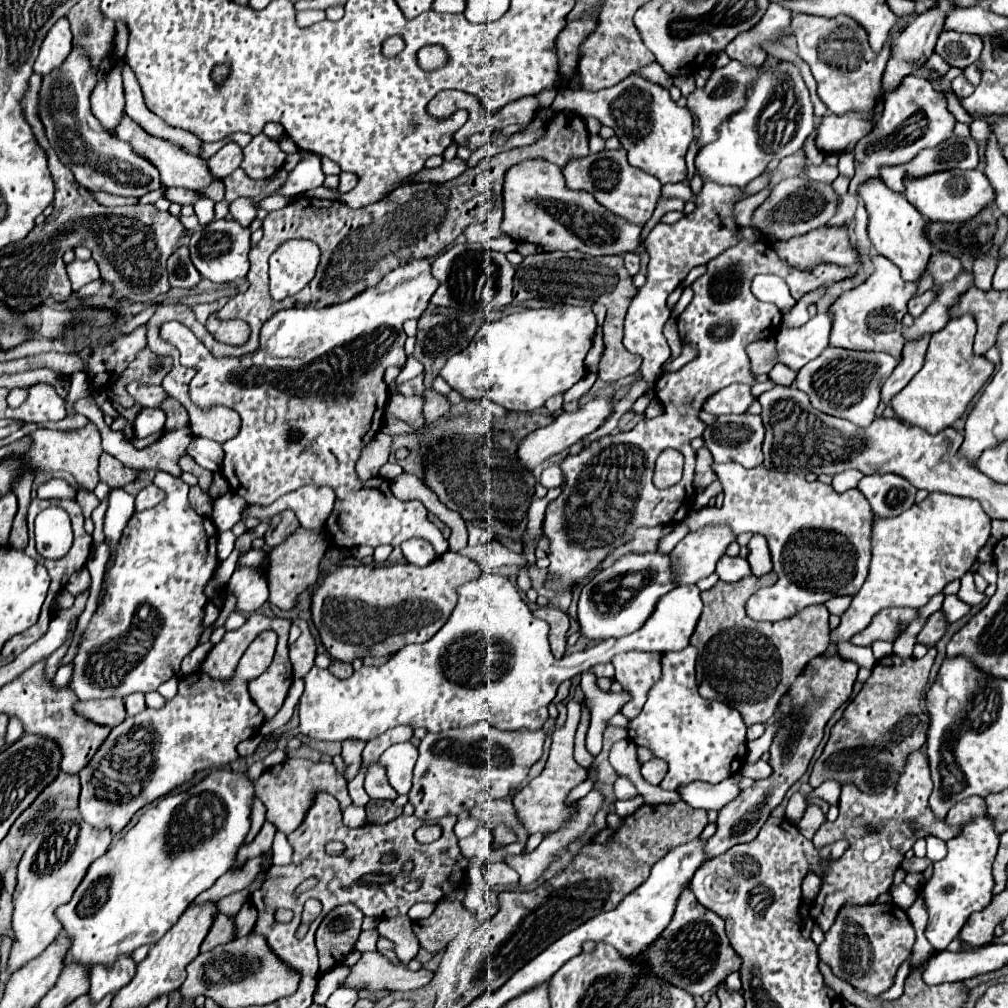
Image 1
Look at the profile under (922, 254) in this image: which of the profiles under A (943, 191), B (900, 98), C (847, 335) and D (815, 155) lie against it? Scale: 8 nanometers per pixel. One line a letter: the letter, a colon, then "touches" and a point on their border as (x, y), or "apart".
A: touches (915, 208)
B: touches (868, 177)
C: touches (895, 265)
D: apart

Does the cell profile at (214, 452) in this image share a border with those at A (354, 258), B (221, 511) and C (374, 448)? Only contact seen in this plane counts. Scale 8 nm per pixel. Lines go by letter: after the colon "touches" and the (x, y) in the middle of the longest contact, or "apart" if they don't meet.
A: touches (207, 438)
B: apart
C: apart

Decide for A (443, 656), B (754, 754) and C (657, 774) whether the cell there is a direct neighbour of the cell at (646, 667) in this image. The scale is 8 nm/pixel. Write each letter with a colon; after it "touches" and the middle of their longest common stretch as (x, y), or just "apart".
A: touches (635, 650)
B: apart
C: apart

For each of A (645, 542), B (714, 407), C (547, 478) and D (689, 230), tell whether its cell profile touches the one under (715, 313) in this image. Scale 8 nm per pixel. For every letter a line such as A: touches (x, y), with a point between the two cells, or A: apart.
A: touches (632, 537)
B: touches (724, 387)
C: touches (562, 473)
D: touches (721, 252)

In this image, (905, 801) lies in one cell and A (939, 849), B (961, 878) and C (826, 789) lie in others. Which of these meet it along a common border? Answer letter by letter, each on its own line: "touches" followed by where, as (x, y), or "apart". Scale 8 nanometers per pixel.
A: touches (935, 836)
B: touches (952, 826)
C: touches (839, 795)

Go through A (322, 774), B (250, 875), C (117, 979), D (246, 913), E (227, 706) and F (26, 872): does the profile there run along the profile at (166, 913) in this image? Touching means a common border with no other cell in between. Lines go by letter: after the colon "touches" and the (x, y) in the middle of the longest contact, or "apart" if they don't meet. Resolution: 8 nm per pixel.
A: touches (254, 788)
B: touches (209, 887)
C: touches (108, 967)
D: apart
E: touches (217, 768)
F: touches (77, 888)

